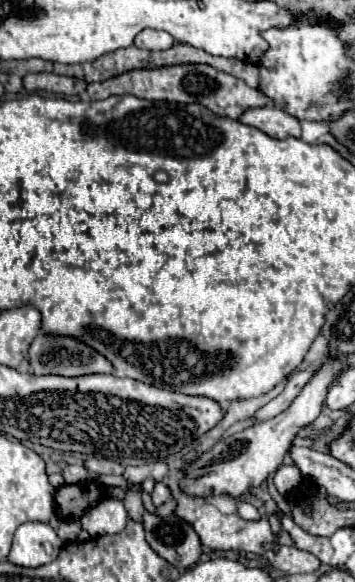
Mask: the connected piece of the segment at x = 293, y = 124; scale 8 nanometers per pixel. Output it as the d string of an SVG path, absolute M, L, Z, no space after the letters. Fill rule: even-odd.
M262 106L262 108L250 108L240 116L242 124L254 126L262 132L266 132L272 138L284 140L288 136L300 138L300 122L298 118L286 114L280 106Z

